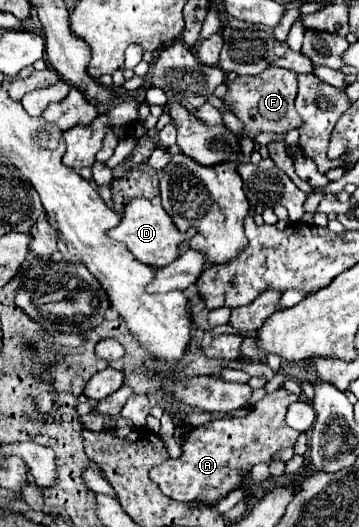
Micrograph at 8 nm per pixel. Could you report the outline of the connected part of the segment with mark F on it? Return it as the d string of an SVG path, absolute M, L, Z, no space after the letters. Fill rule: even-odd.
M270 66L258 76L238 76L234 82L228 84L228 92L222 100L244 122L246 136L254 138L258 132L284 134L300 126L300 116L294 110L296 88L298 88L296 72Z

